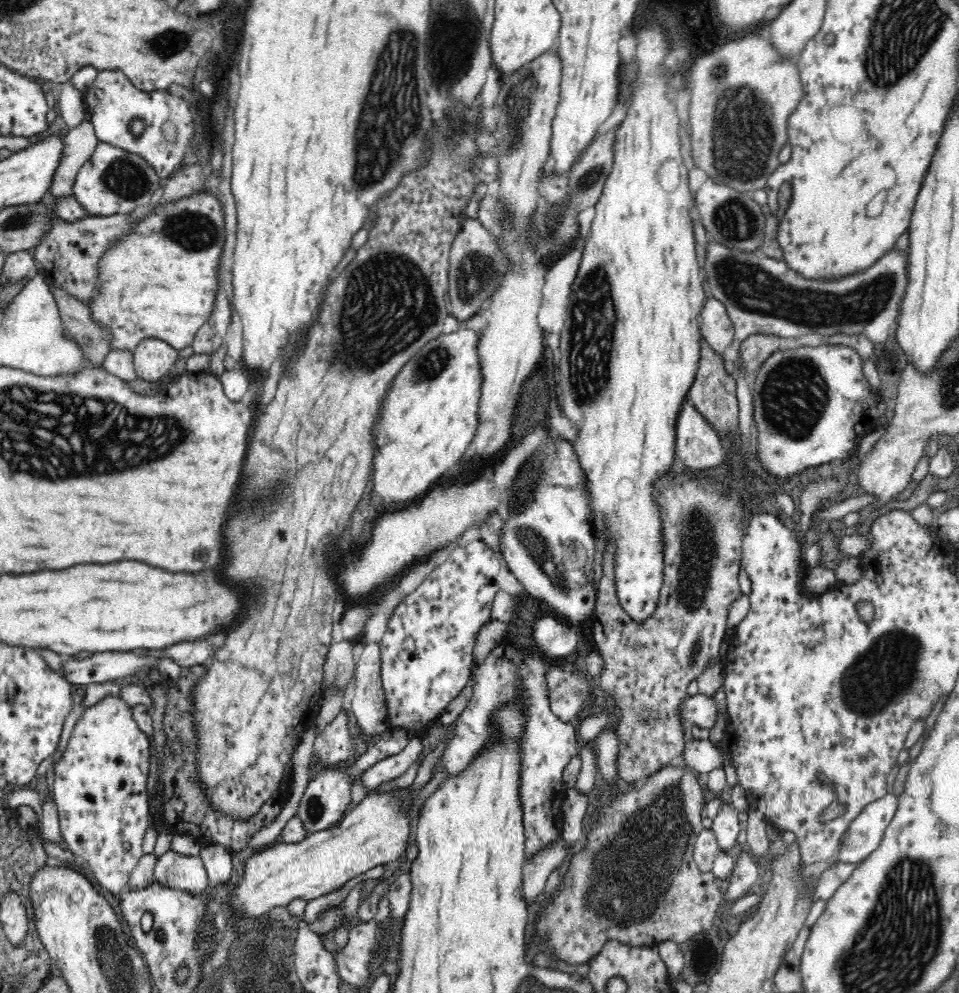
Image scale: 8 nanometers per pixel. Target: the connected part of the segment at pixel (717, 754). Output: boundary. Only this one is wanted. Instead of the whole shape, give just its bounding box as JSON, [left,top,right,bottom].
[683,738,726,774]

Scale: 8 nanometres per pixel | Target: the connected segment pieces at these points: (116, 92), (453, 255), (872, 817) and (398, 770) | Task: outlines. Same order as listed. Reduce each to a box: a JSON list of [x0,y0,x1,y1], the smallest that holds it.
[[83,71,195,180],[449,218,514,320],[838,793,899,864],[361,737,422,790]]

